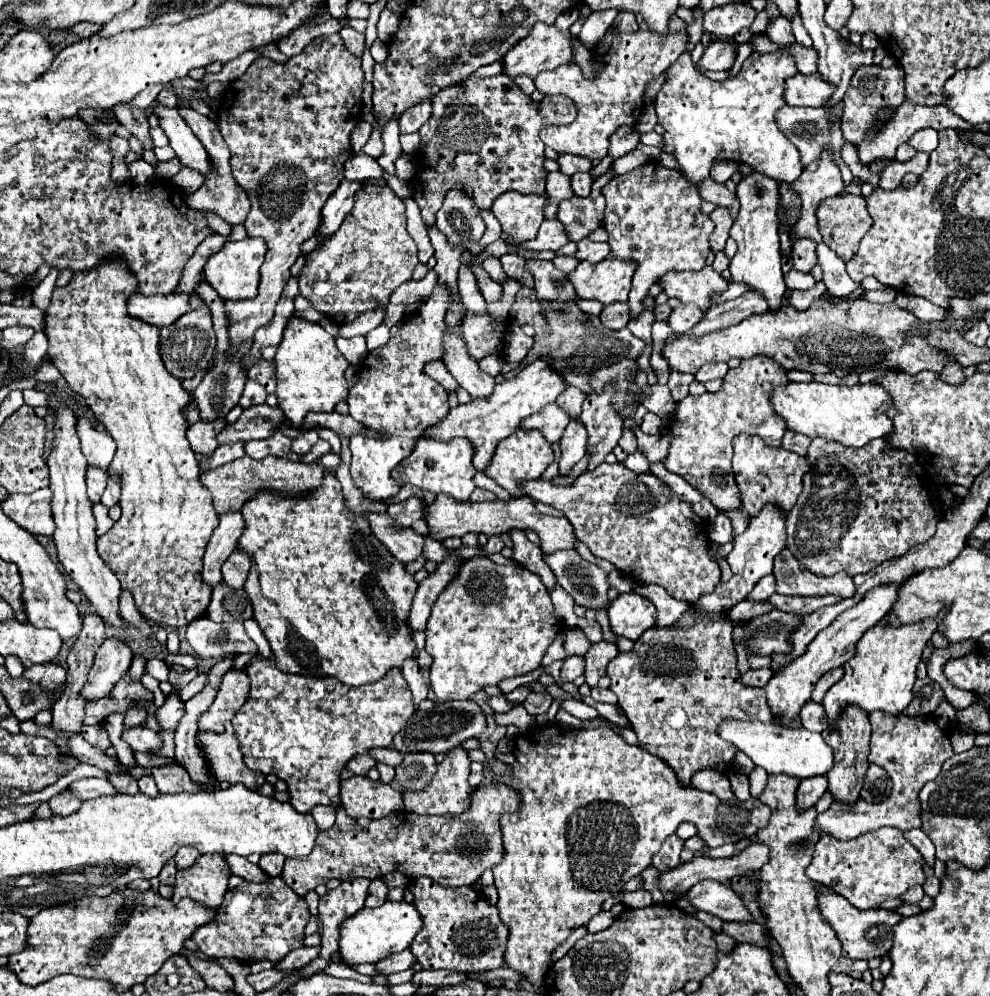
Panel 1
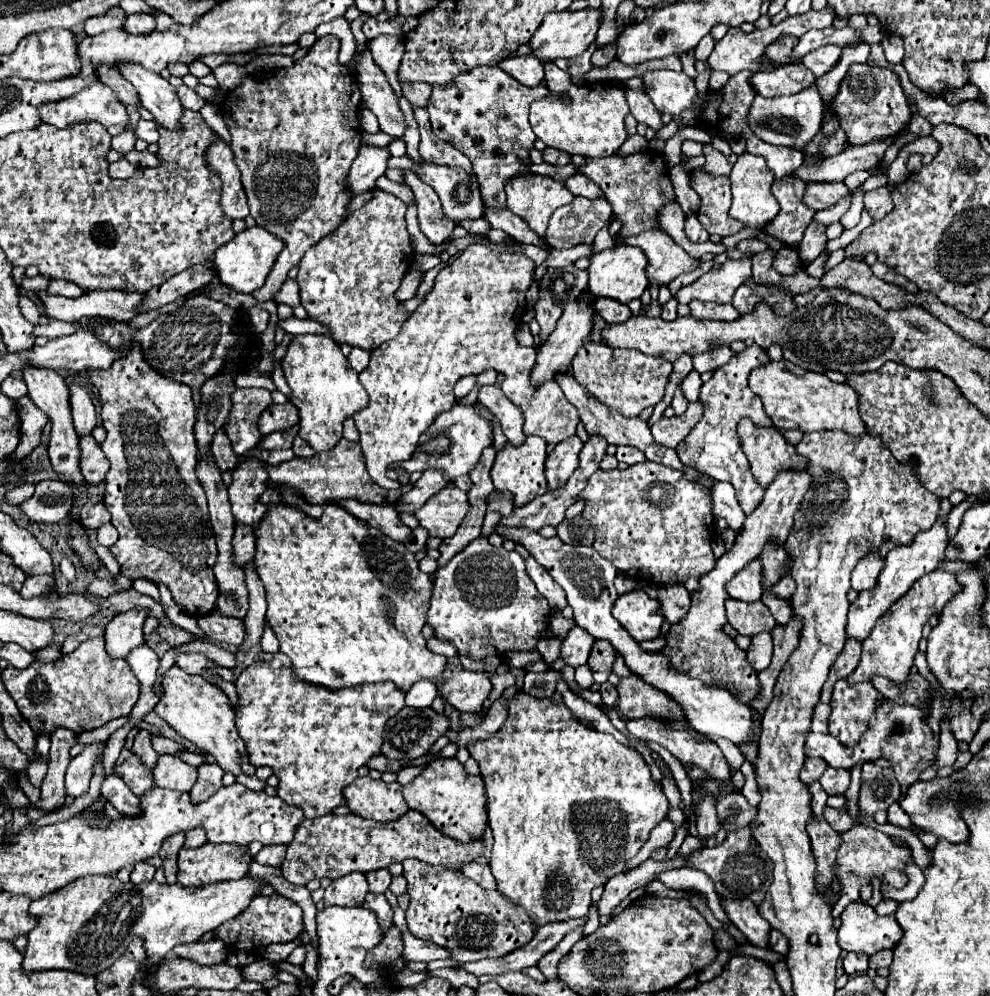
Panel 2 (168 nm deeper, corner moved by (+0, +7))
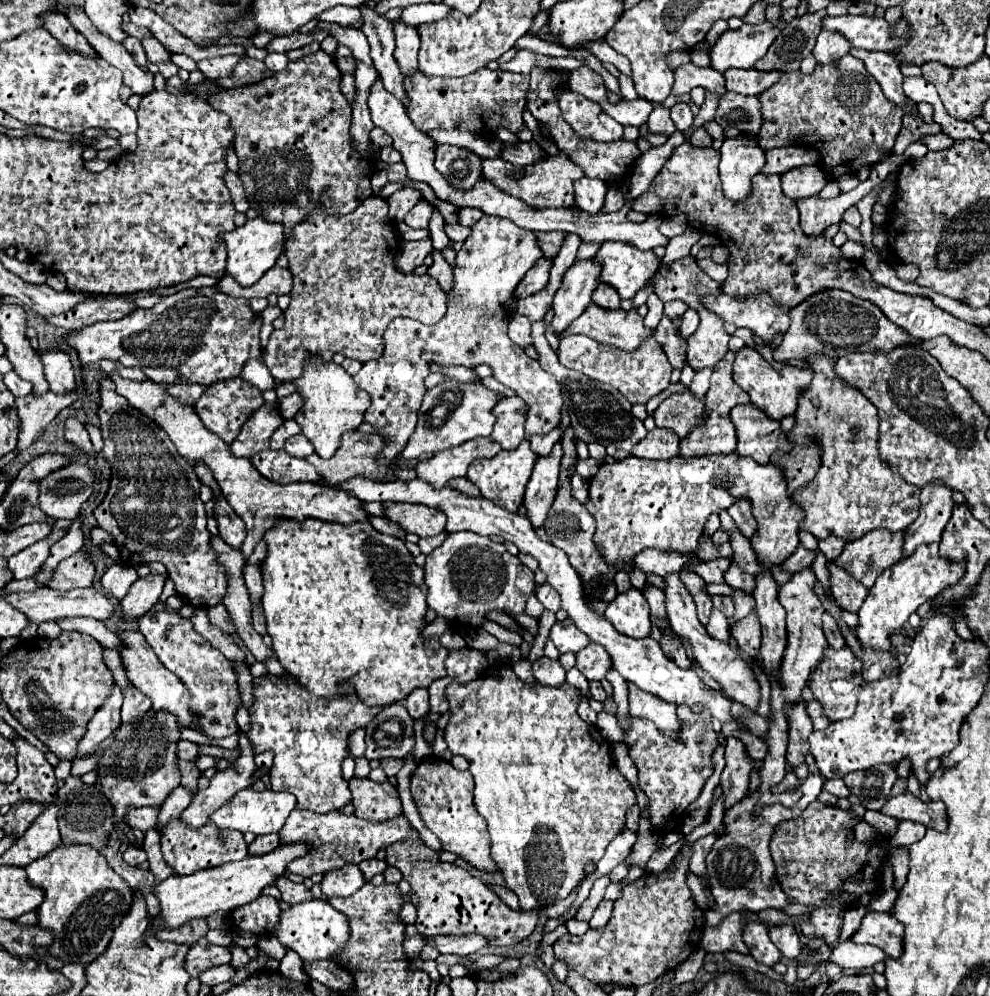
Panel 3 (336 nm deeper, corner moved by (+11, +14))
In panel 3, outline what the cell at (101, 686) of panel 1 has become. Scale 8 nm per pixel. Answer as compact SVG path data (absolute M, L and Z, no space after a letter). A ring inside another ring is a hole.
M150 573L148 577L138 579L130 587L128 595L120 601L122 615L136 619L136 617L140 617L140 613L150 611L160 601L164 583L166 583L166 575L152 575Z

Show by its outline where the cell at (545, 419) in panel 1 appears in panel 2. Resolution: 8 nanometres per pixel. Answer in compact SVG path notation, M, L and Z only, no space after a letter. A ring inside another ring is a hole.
M509 244L507 252L493 252L487 246L469 246L463 250L451 264L447 264L435 278L433 290L427 294L423 304L417 306L415 312L403 322L399 334L381 344L371 352L369 366L359 372L359 382L369 394L367 408L355 412L355 424L359 430L359 444L365 458L367 472L371 480L375 480L383 488L399 488L397 480L387 478L387 468L393 462L409 460L417 448L419 436L433 424L439 412L447 412L455 406L453 386L461 376L481 374L487 368L495 368L505 374L505 382L501 384L507 398L523 412L525 434L541 436L547 444L559 444L561 440L575 434L579 424L579 414L575 406L563 396L563 390L557 382L547 382L541 388L529 386L529 372L535 364L535 348L523 348L515 340L515 328L521 320L525 308L525 292L533 280L535 264L521 252L515 252Z

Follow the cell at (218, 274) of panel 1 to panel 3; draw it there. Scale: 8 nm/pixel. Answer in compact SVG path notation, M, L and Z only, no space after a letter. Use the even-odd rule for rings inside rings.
M262 217L256 219L248 219L246 225L228 231L222 235L226 247L228 247L228 265L226 265L226 273L232 275L240 285L250 287L254 285L268 269L272 269L276 265L276 259L280 257L282 249L284 249L284 225L280 223L272 223L266 221Z

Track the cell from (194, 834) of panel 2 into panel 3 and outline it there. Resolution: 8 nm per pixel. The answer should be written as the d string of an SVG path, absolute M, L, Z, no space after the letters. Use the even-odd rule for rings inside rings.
M248 737L240 739L242 755L226 769L216 771L216 775L210 779L208 789L202 789L194 795L192 803L182 811L182 819L192 825L204 825L208 817L220 809L224 803L228 803L240 789L252 787L252 777L258 771L254 763L254 751L248 743Z

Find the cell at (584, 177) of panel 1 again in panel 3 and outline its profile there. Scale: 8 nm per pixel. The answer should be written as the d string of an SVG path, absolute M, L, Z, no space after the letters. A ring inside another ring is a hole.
M582 177L580 181L576 181L574 191L576 191L576 205L590 213L596 215L600 213L600 209L604 207L604 197L606 197L606 183L600 179L588 179Z

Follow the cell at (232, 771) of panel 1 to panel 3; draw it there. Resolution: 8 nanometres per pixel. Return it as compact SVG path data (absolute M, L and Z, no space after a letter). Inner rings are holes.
M118 631L118 637L120 637L118 653L120 653L122 665L126 669L128 681L150 697L154 711L166 709L178 717L182 727L190 727L192 715L188 713L188 689L184 689L184 685L180 685L180 679L158 661L158 657L148 649L148 643L144 641L144 637L140 637L138 631Z

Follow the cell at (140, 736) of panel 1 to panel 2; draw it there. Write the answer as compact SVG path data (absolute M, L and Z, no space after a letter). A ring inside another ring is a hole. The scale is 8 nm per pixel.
M151 734L151 744L155 748L157 754L175 754L177 750L181 750L181 744L175 740L169 740L161 734Z

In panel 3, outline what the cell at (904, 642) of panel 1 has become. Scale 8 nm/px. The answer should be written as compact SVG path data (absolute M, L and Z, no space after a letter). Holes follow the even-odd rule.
M938 543L920 545L910 557L904 557L900 563L884 569L884 573L876 579L876 585L870 589L864 605L858 611L860 625L856 635L862 647L888 651L892 647L890 633L900 631L900 627L908 621L908 617L922 605L936 599L948 585L956 585L966 573L964 561L946 561L938 553Z

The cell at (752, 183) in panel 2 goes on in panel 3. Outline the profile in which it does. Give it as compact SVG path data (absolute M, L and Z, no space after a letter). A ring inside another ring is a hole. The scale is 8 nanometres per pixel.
M750 135L724 139L720 147L720 181L730 201L742 201L750 193L750 179L764 167L764 151Z

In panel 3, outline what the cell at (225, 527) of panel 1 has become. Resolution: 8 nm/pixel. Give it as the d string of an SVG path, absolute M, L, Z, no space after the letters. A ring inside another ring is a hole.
M264 403L242 427L240 435L232 441L230 449L238 457L250 459L252 453L268 449L272 433L284 423L284 417L278 413L278 403Z

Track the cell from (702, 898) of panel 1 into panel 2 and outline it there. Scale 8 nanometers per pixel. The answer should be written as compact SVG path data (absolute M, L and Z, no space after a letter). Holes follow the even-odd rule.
M721 898L721 906L727 912L729 920L747 936L751 944L761 948L767 946L767 932L771 930L771 926L759 916L757 906L751 904L751 900Z

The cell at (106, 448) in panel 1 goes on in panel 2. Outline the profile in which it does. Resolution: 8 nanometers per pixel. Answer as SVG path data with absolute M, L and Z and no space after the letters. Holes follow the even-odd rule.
M67 380L69 384L69 392L71 392L71 410L73 410L73 422L75 422L75 432L79 436L91 436L93 428L95 428L95 406L89 398L89 394L85 392L85 388L81 388L79 384L73 384L71 380Z

